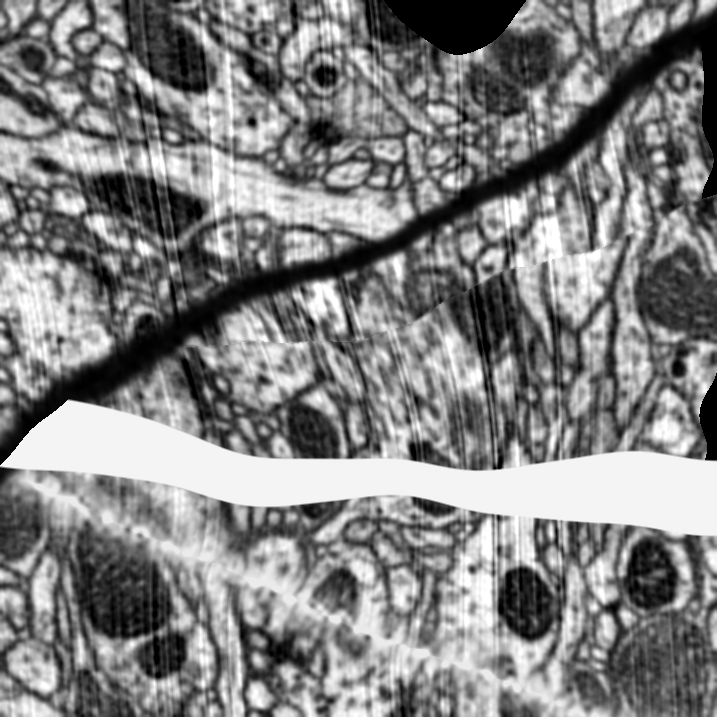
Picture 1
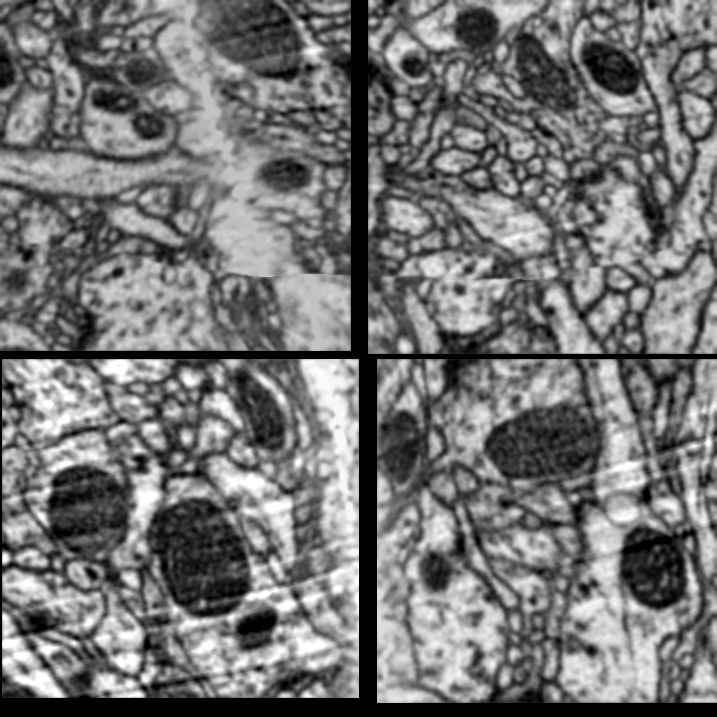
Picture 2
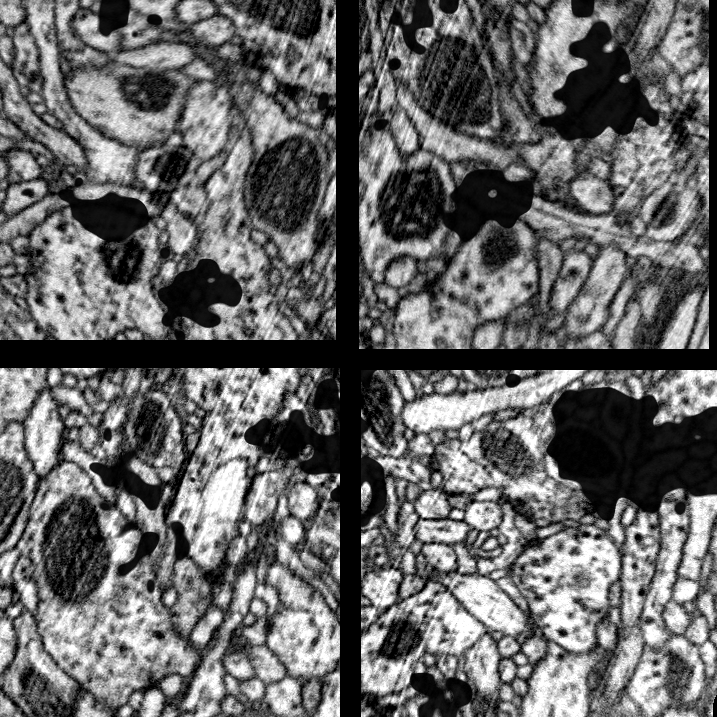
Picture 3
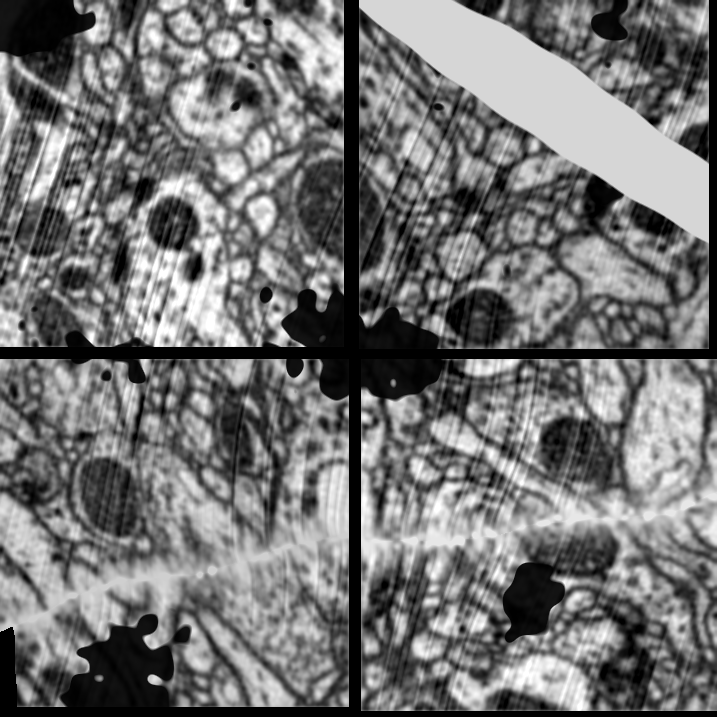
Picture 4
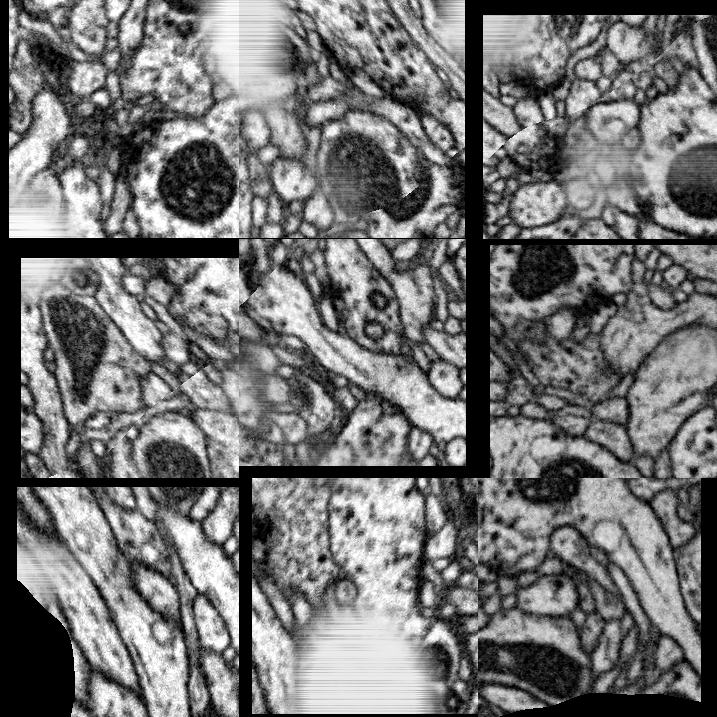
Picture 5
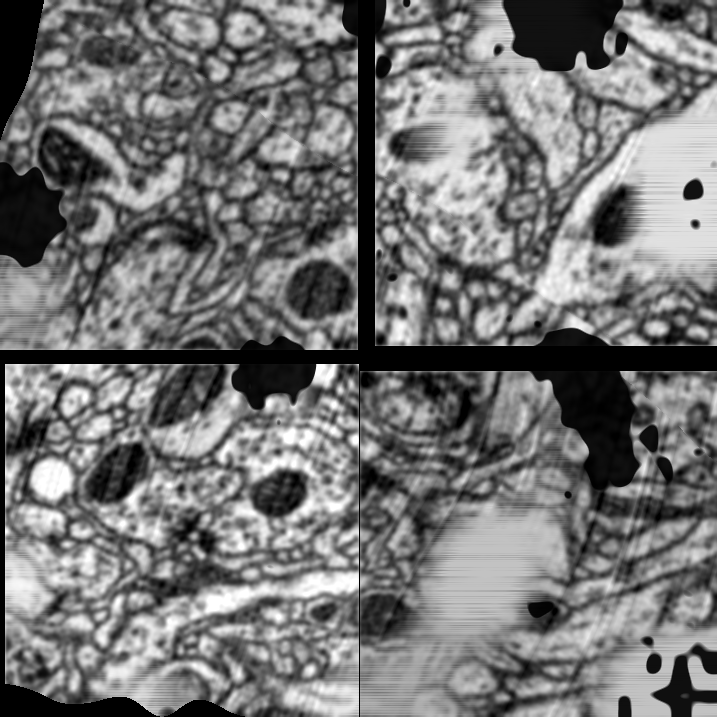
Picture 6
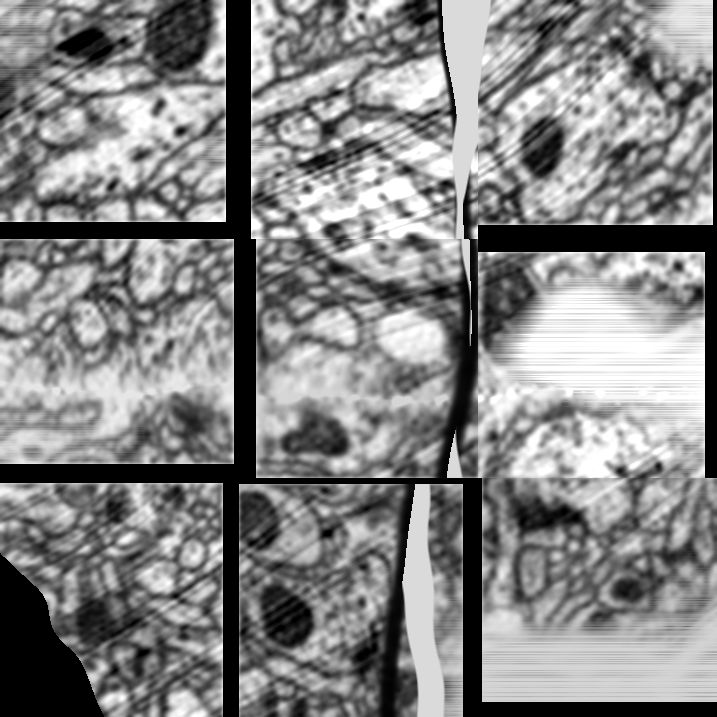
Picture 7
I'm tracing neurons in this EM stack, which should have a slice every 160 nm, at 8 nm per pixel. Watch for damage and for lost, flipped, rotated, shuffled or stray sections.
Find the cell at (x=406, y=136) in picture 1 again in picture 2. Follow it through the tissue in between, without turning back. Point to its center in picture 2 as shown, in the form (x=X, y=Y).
(x=501, y=169)

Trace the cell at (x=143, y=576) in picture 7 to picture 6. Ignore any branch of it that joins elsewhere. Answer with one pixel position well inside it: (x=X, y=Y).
(x=77, y=397)

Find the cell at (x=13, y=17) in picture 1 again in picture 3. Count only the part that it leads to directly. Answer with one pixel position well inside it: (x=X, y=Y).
(x=295, y=18)

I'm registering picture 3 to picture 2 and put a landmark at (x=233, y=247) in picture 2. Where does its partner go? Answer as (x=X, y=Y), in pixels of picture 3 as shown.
(x=215, y=237)

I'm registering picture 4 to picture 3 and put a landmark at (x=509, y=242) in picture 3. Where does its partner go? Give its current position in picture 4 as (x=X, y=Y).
(x=679, y=571)

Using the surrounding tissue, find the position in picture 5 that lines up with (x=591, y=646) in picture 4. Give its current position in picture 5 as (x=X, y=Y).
(x=565, y=591)

